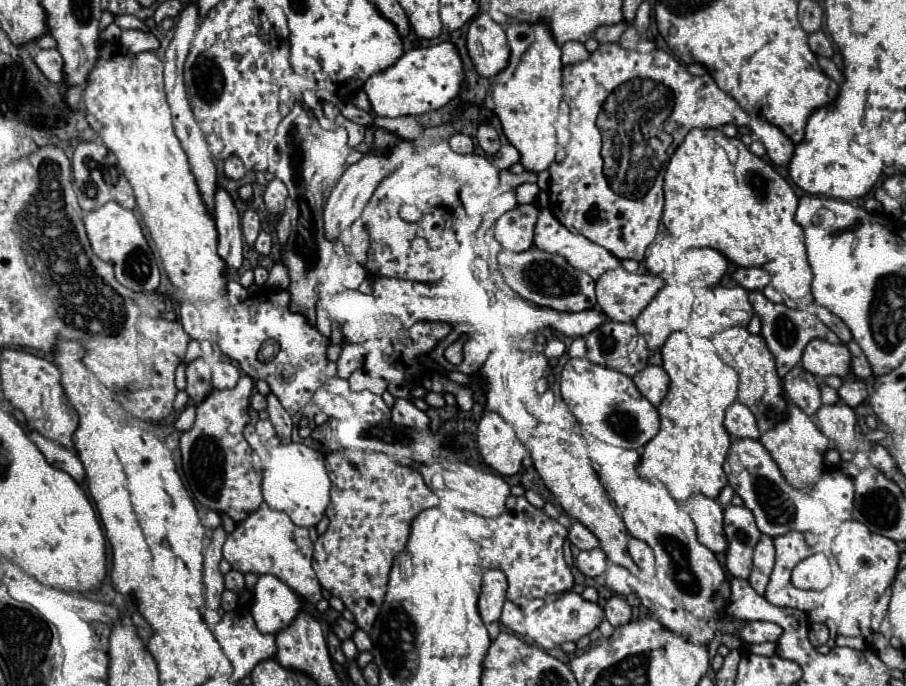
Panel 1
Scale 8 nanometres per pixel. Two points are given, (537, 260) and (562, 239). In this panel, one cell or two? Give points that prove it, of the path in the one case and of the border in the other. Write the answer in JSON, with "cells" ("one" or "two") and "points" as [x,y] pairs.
{"cells":"two","points":[[534,246],[543,251],[565,257],[573,267],[590,275],[595,281],[597,298]]}

